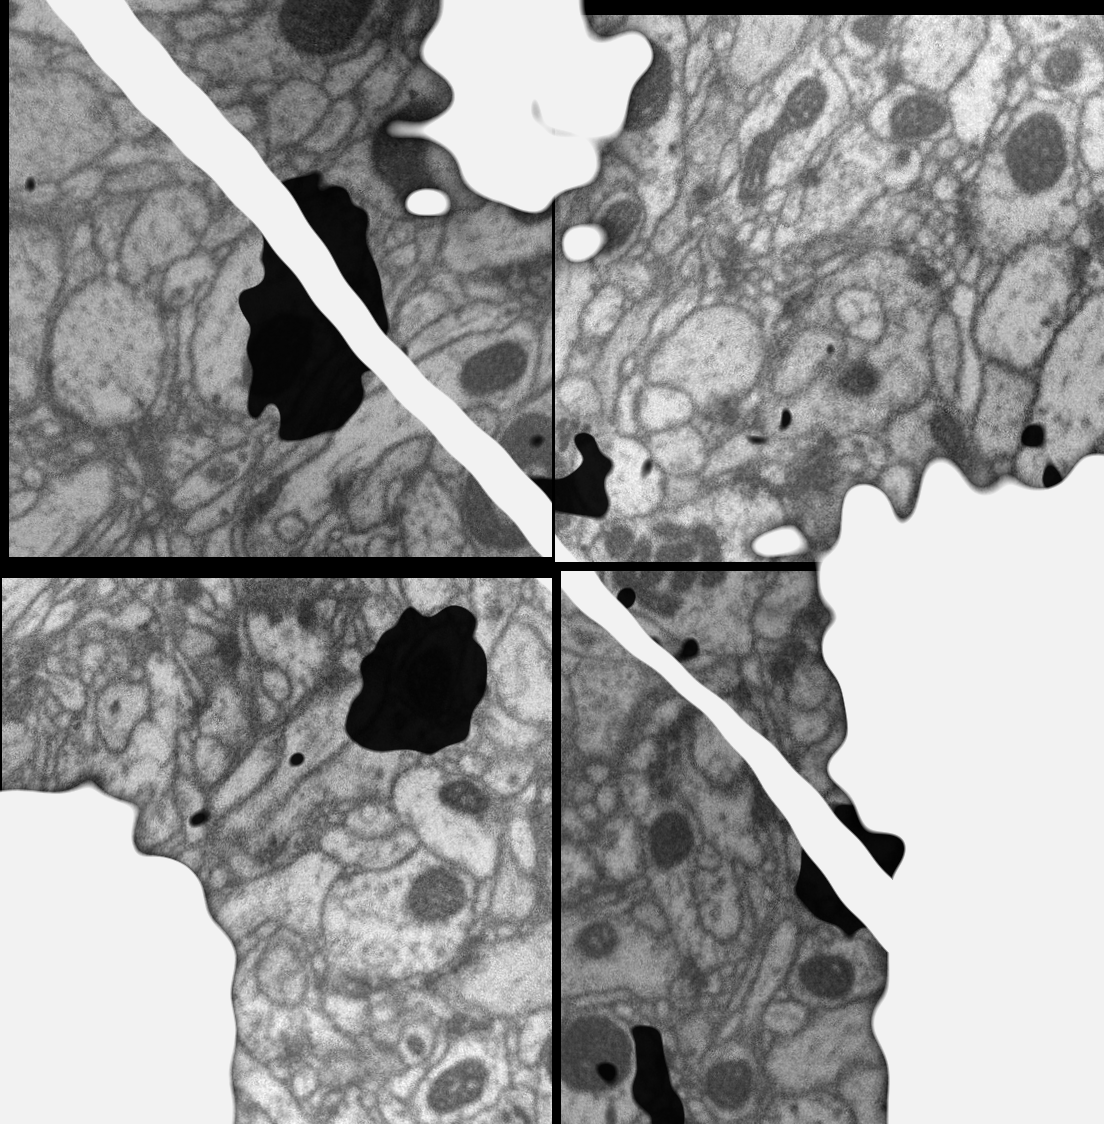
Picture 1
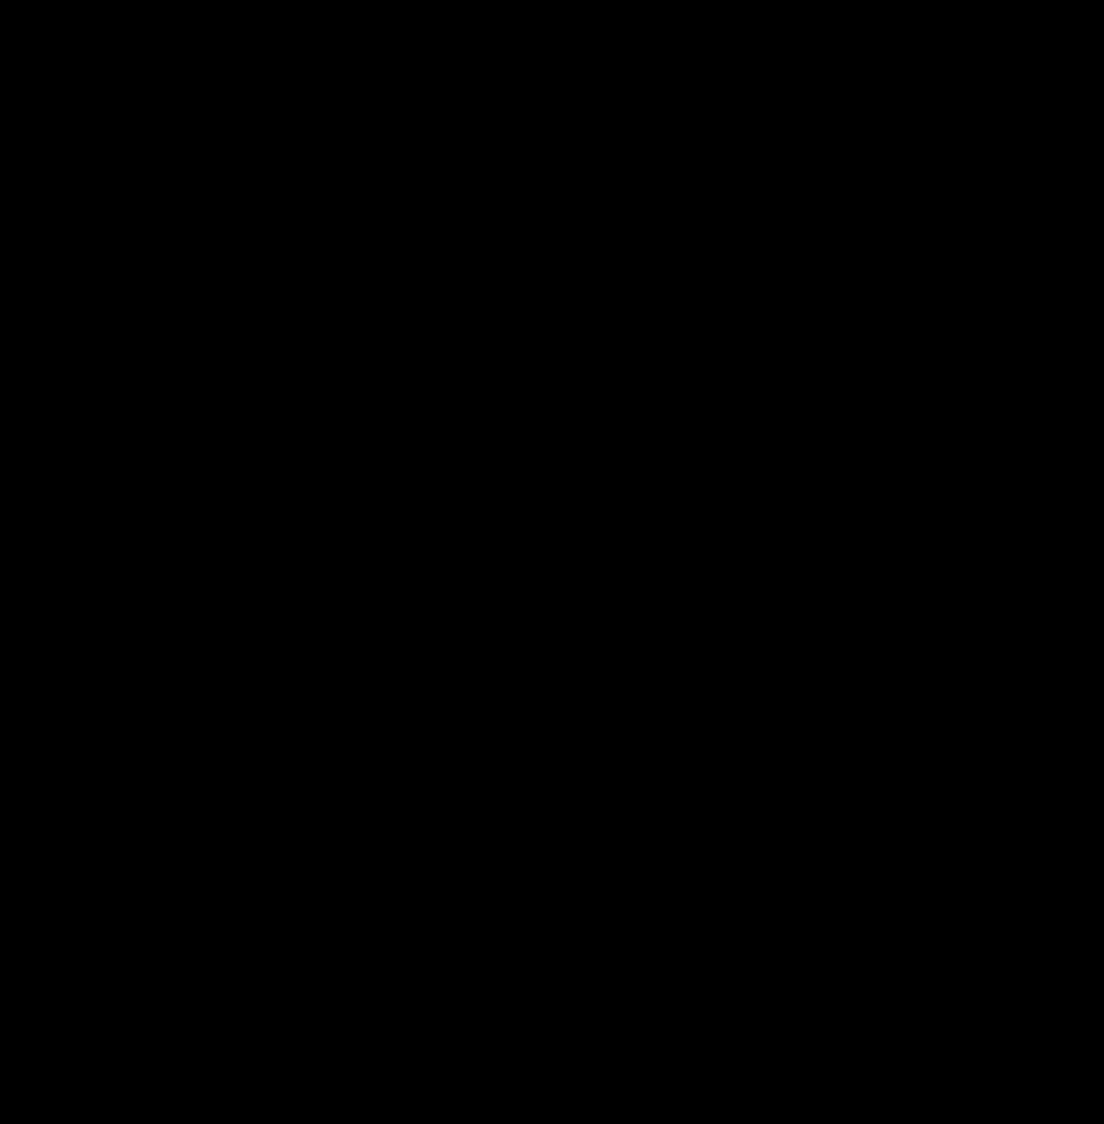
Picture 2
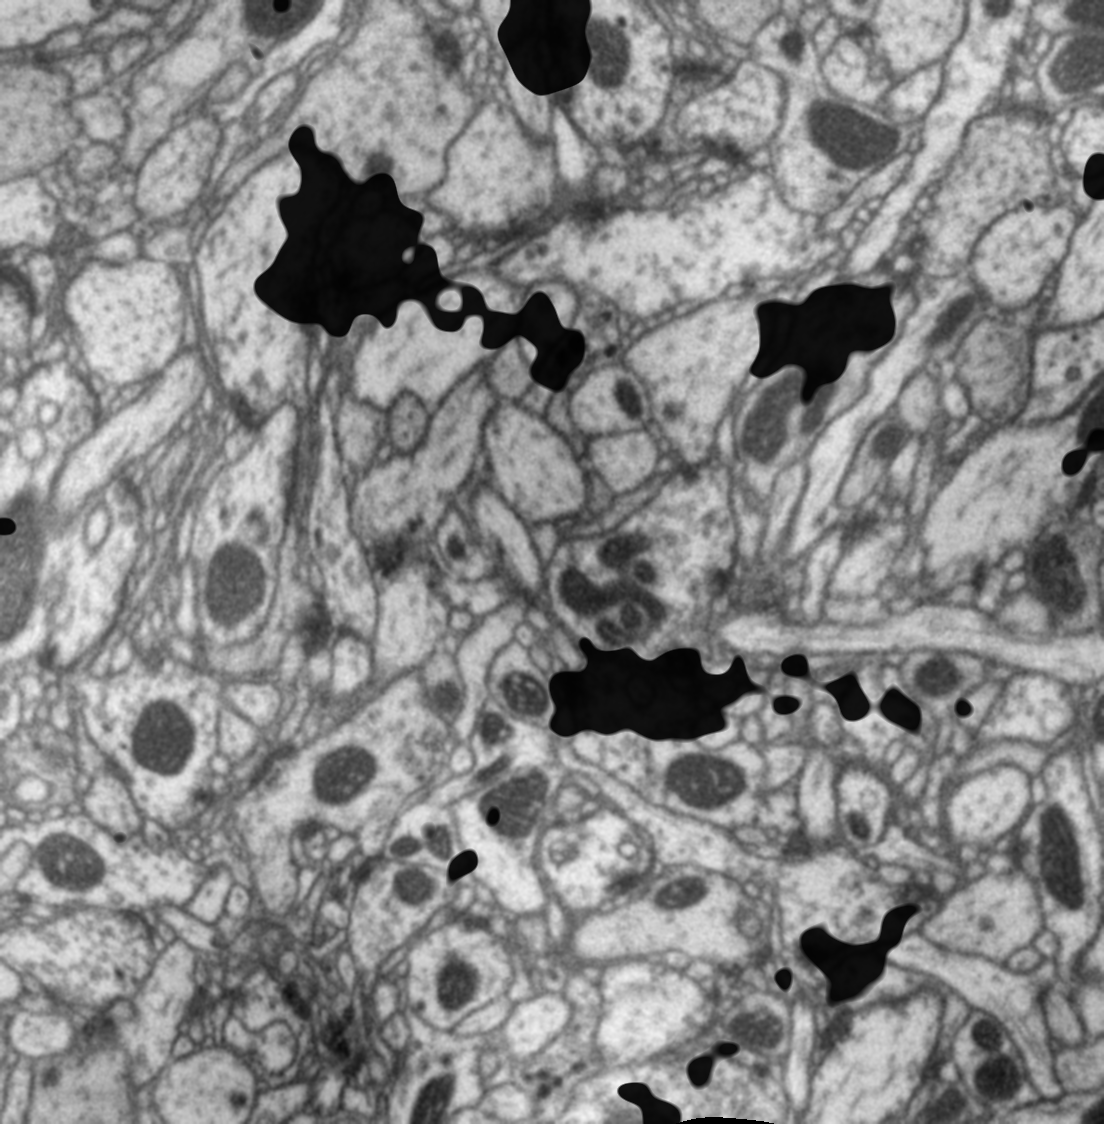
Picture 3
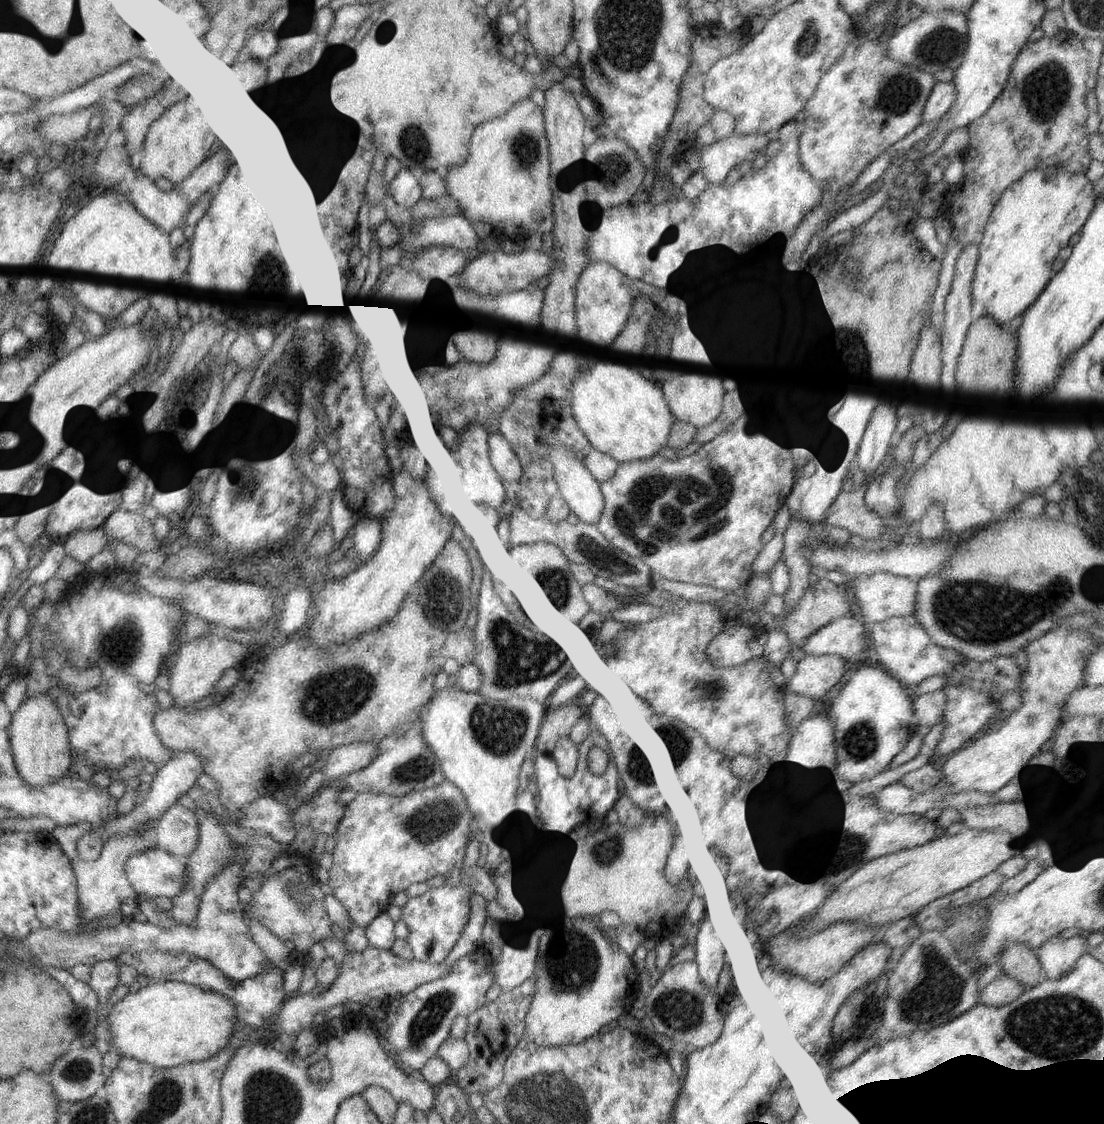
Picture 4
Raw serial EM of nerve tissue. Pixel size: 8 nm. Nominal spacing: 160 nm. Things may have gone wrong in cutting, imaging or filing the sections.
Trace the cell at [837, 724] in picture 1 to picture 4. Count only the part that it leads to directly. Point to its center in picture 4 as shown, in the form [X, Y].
[817, 674]

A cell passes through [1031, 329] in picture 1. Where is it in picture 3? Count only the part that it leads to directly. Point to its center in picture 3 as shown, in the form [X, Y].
[1022, 247]

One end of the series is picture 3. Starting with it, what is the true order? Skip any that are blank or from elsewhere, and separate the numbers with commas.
3, 4, 1

